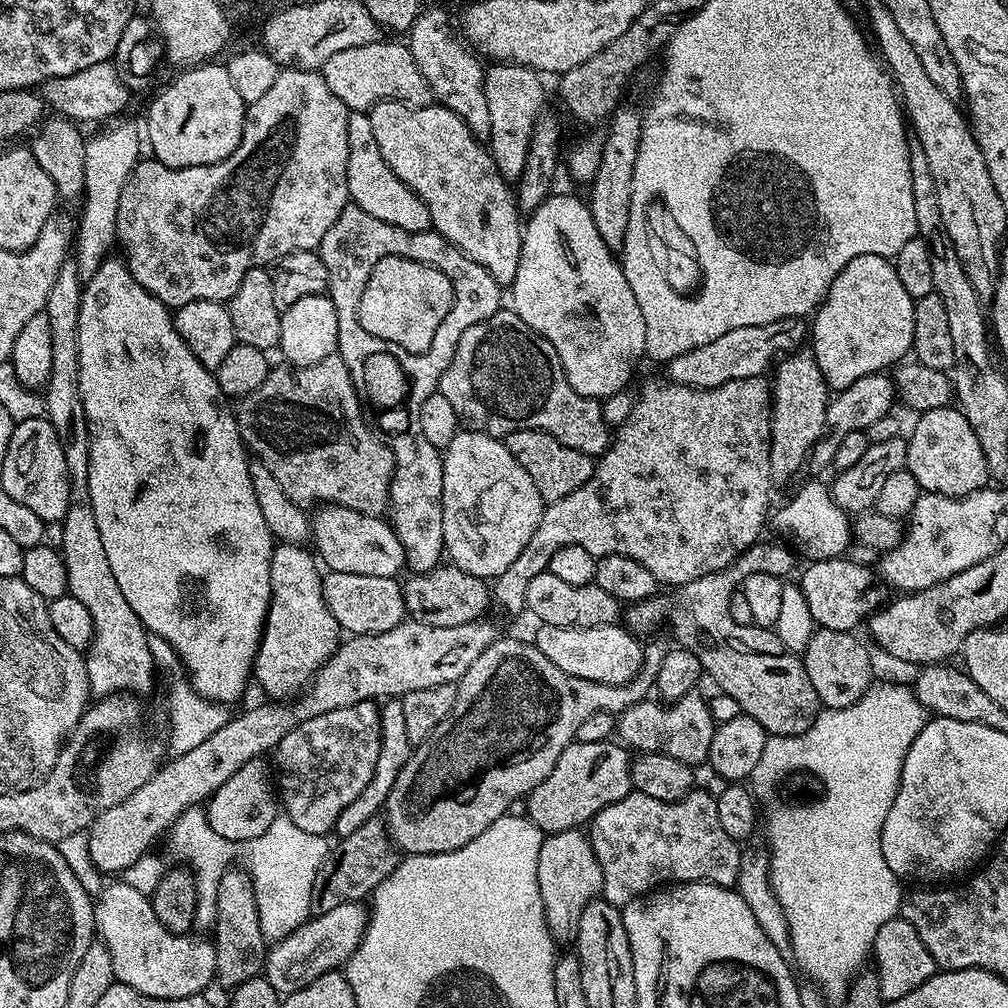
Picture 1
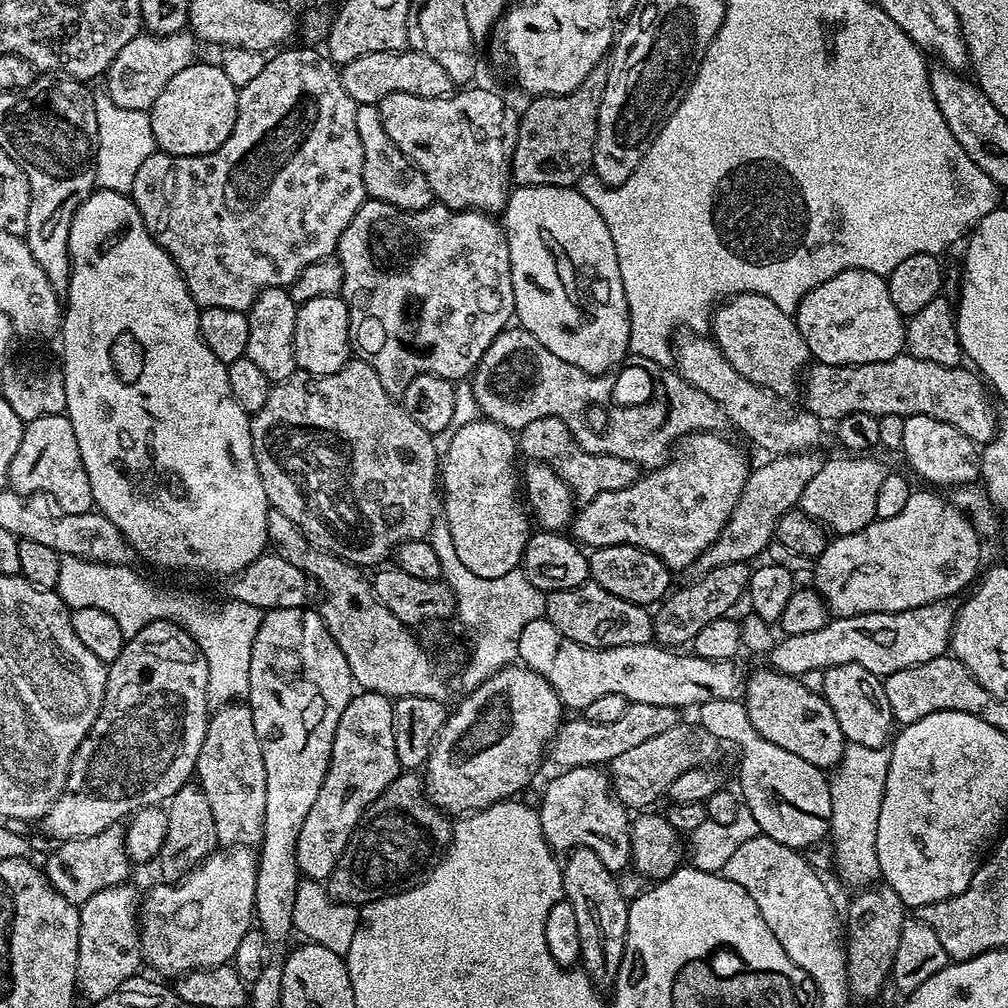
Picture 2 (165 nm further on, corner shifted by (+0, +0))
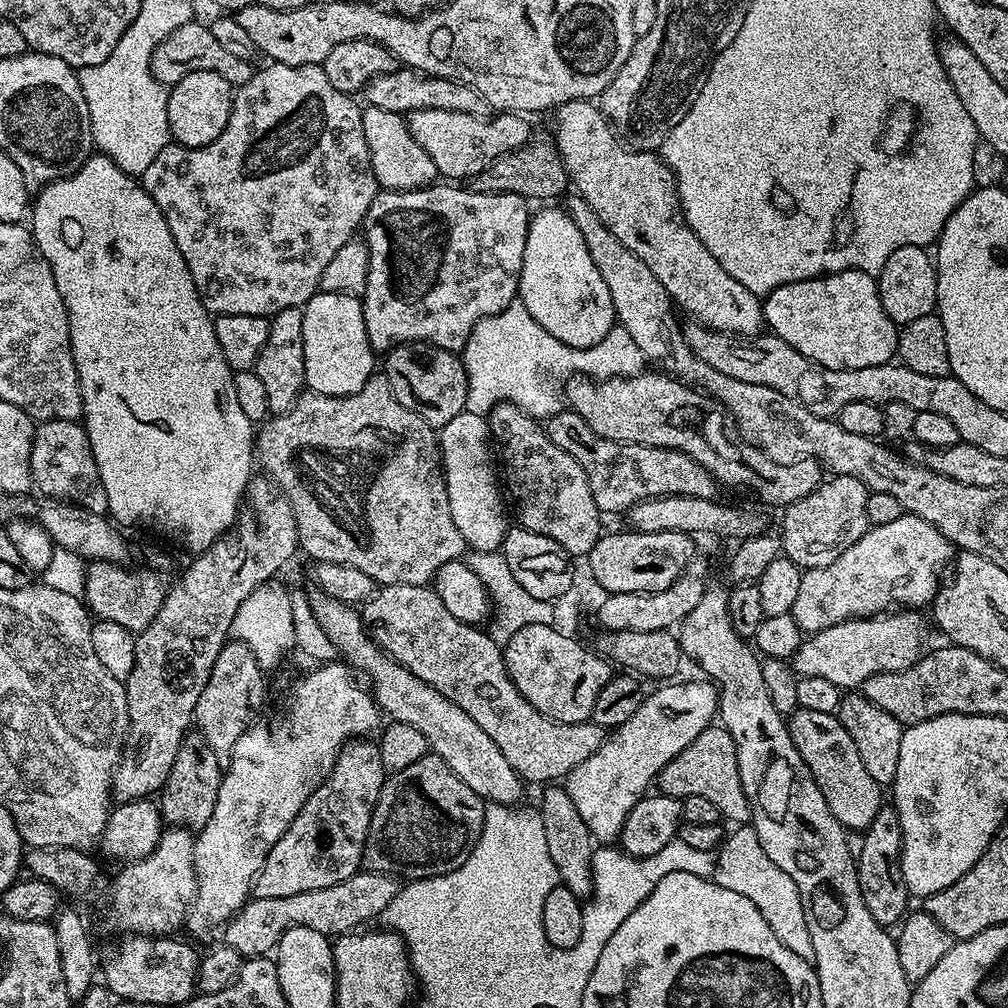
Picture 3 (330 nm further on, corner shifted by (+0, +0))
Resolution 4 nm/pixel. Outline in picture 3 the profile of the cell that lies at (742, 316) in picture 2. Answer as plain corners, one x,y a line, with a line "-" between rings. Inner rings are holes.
571,100
555,109
556,116
556,136
554,143
562,162
568,171
568,178
571,187
585,200
602,218
602,226
626,246
626,250
631,250
650,266
654,278
662,282
666,294
670,297
685,317
691,318
695,323
704,324
708,328
713,328
715,332
731,332
741,338
755,336
765,327
764,305
761,297
755,296
742,282
735,278
730,278
726,270
702,246
702,242
692,227
686,223
680,210
680,202
674,187
674,181
668,165
656,152
638,152
634,148
625,146
612,131
612,125
604,113
592,100

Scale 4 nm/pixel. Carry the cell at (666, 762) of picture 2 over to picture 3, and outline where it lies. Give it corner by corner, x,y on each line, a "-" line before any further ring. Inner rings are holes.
709,726
678,754
660,772
658,788
665,796
683,798
702,794
702,798
710,798
714,806
718,806
721,817
725,821
733,820
733,825
744,826
751,821
752,807
746,798
746,790
742,790
742,774
738,772
738,754
734,746
734,738
722,726

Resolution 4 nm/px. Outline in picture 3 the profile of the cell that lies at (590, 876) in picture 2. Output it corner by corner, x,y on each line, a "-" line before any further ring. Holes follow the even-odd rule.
548,786
540,796
538,815
542,818
542,830
546,830
546,847
558,873
559,883
571,890
575,896
588,898
592,895
592,853
594,841
586,822
578,815
574,802
570,802
567,787

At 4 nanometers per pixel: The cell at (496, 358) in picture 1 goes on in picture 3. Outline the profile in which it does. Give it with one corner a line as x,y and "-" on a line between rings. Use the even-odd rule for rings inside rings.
660,370
641,371
639,376
612,376
609,380
595,381
591,378
572,378
566,384
566,400
570,405
571,411
577,412
584,421
590,426
590,430
594,430
594,434
598,434
607,440
616,440
620,444
641,444
642,446
654,446
655,448
669,448
670,450
678,450
685,452
690,458
694,458
694,462
698,462
698,466
702,466
713,478
716,479
717,485
728,488
749,488
758,499
764,504
773,504
777,510
783,509
785,506
798,502
802,498
806,498
806,494
814,491
818,485
825,479
826,472
820,463
816,460
803,459
798,462
790,462
789,464
779,464
774,462
760,448
756,448
750,443
745,442
739,435
734,434
733,425
730,423
730,417
723,404
717,404
711,396
665,374

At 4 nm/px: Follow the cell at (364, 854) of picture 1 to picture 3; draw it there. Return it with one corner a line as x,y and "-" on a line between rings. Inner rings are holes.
431,754
418,758
414,766
406,766
406,770
393,772
385,779
368,827
363,867
383,876
405,876
403,879
408,882
450,874
470,858
482,834
485,807
485,800
474,794
474,790
470,790
470,786
466,786
466,782
442,762
442,758

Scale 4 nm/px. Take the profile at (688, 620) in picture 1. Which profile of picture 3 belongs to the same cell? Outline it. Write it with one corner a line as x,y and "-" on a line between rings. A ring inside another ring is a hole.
800,706
787,717
786,723
798,754
802,754
814,782
822,790
822,798
826,798
826,806
830,806
830,814
834,814
846,830
869,828
882,803
882,785
870,778
854,746
854,738
846,734
839,715
832,713
831,716
820,708

